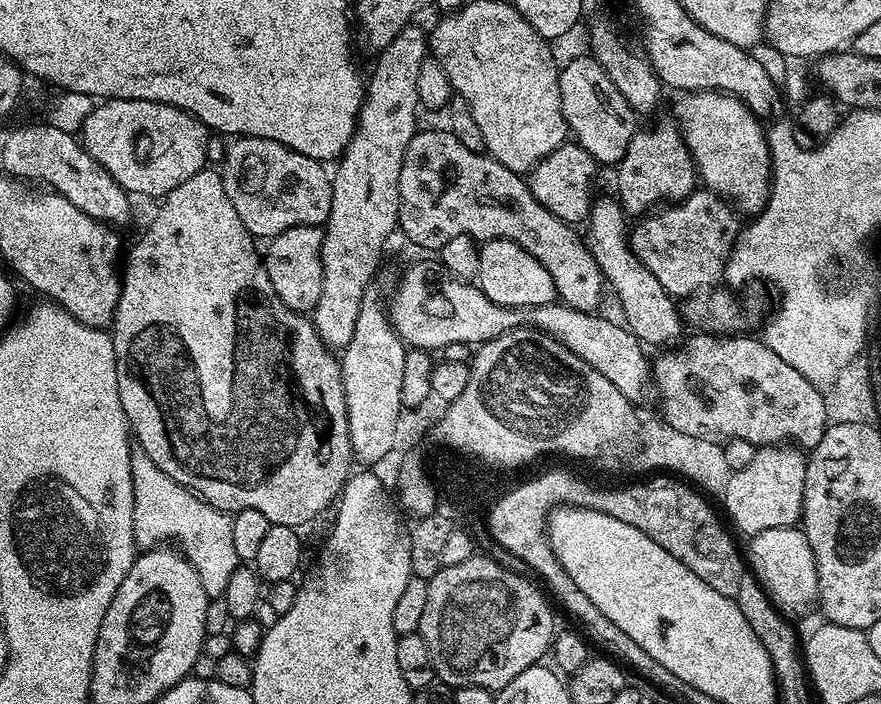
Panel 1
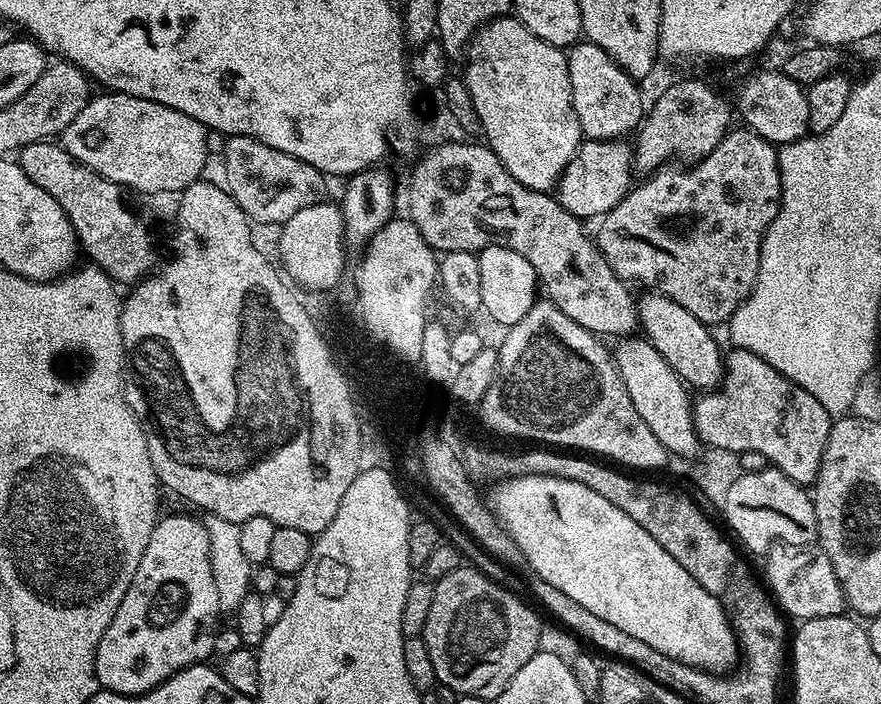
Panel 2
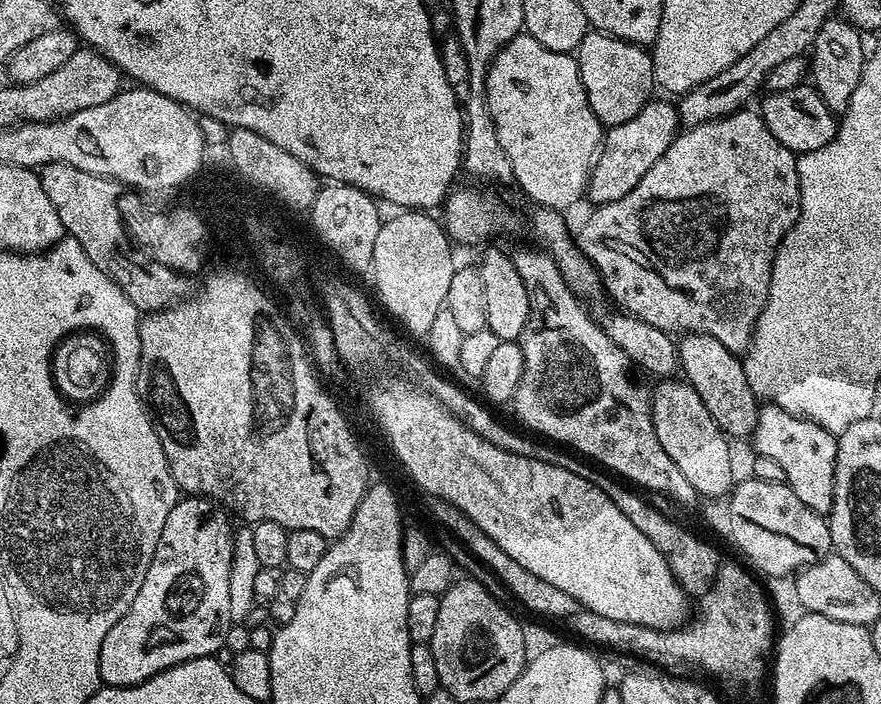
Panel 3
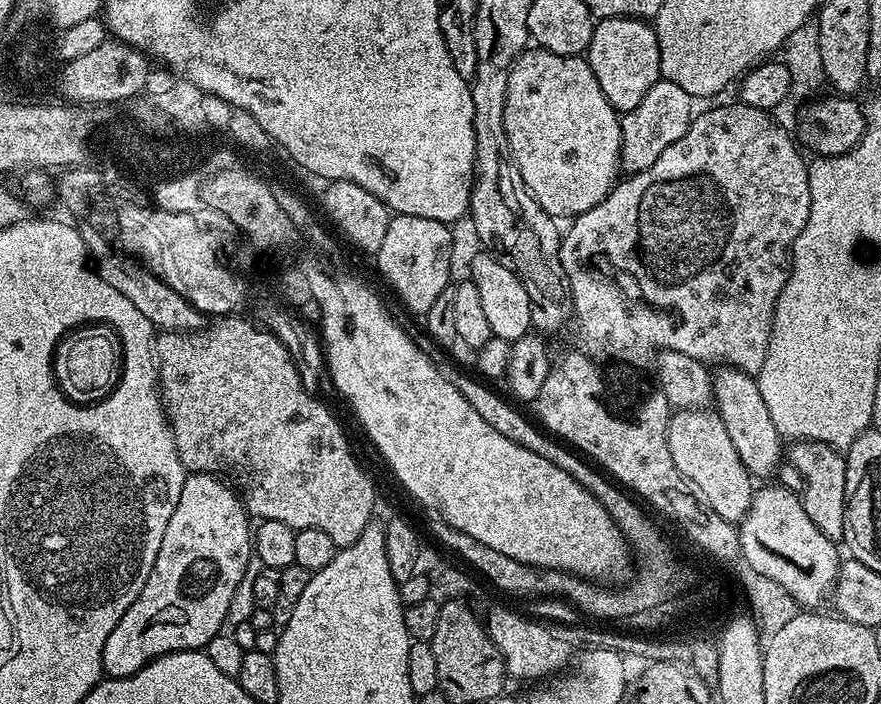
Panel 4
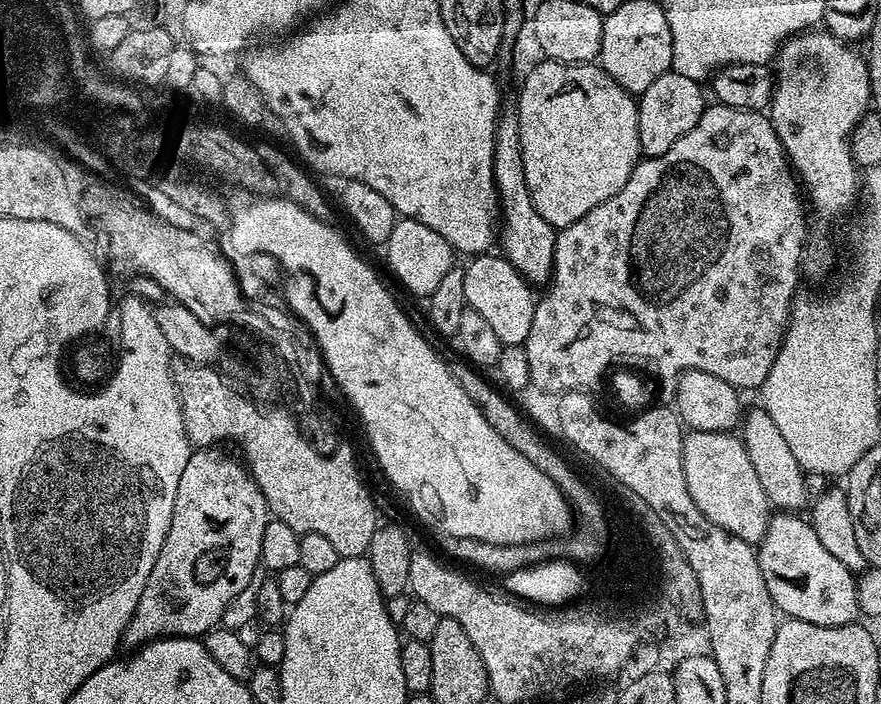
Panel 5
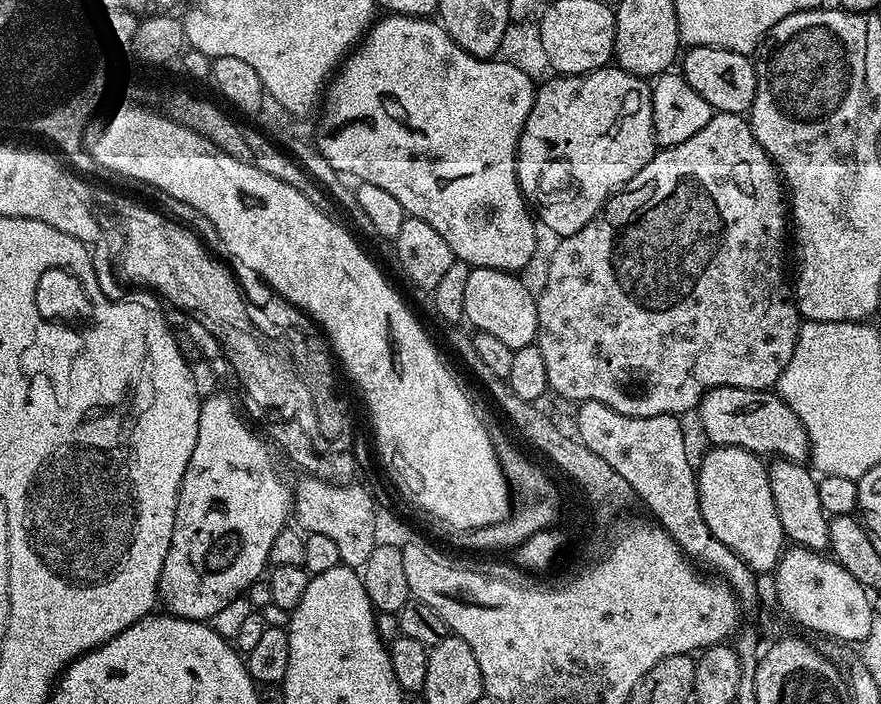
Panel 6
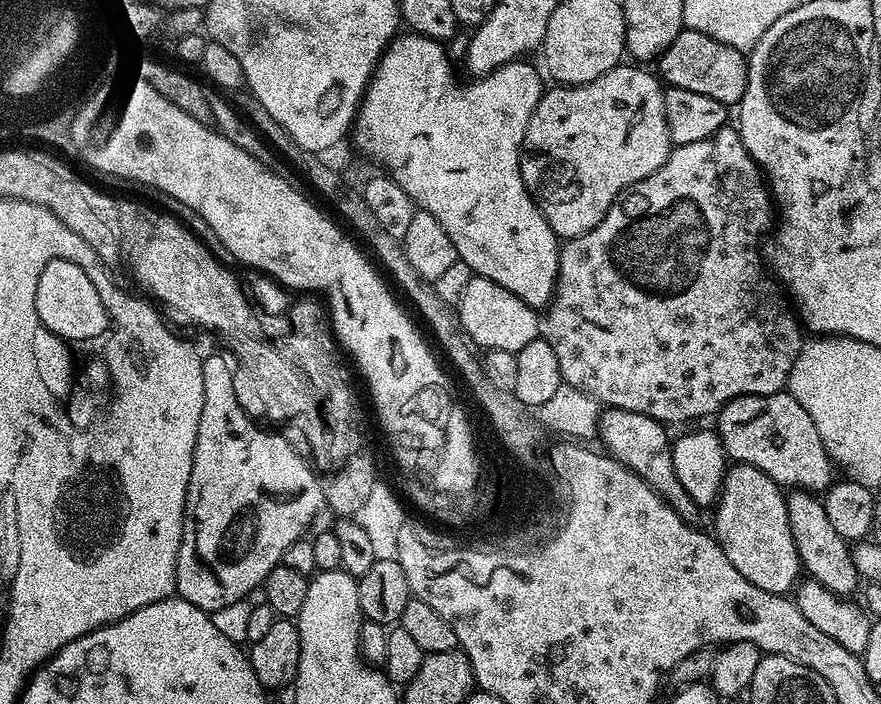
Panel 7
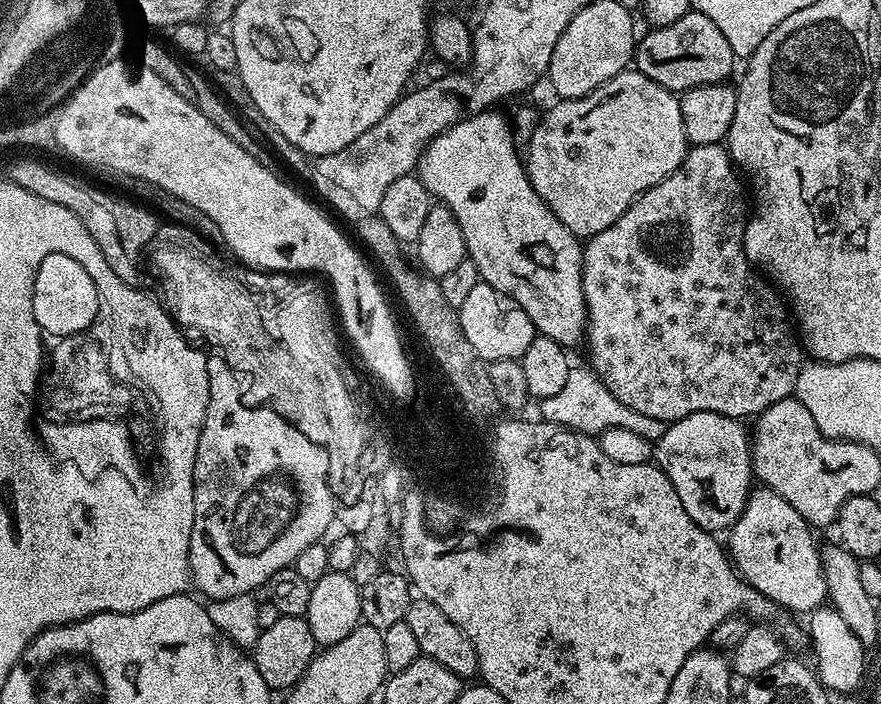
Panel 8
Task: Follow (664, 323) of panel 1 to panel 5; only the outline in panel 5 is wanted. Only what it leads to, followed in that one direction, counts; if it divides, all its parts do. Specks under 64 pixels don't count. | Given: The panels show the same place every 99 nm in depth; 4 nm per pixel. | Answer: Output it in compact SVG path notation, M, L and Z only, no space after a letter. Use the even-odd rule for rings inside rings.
M755 407L749 412L747 409L742 416L742 429L744 428L742 439L746 446L746 455L758 474L758 482L762 485L762 490L766 490L769 505L780 512L799 513L800 507L804 503L805 507L810 500L806 473L801 468L798 458L794 458L786 438L782 438L778 426L774 426L774 418L770 418L770 414L766 414L764 407Z

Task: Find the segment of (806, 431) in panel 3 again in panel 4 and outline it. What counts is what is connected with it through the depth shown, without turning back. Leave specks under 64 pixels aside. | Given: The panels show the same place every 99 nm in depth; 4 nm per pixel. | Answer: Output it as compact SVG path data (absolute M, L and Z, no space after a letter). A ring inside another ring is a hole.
M797 440L791 445L792 449L787 449L786 460L794 466L794 470L798 470L798 474L802 474L804 479L804 491L802 499L804 501L804 509L810 517L810 522L814 522L814 526L818 526L818 530L822 530L822 534L826 534L826 538L840 542L844 538L844 515L846 514L846 456L841 449L831 448L828 444L822 442L814 442L813 440Z

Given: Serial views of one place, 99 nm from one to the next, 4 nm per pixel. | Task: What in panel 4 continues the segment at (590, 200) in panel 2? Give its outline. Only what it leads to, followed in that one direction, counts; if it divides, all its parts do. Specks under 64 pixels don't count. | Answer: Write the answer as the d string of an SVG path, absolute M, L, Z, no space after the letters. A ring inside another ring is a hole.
M661 78L634 106L634 110L623 113L620 118L620 129L622 130L622 142L620 143L620 166L619 171L624 174L650 170L654 162L662 155L666 146L674 146L682 134L692 124L694 111L692 112L694 97L686 94L682 86L674 86L674 82Z

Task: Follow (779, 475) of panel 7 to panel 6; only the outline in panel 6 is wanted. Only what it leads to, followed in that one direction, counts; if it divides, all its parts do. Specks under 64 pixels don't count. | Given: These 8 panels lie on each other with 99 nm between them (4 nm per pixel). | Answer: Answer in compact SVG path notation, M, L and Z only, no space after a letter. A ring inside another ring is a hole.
M711 388L700 399L700 428L712 446L734 446L755 452L761 458L779 458L804 462L809 459L808 435L782 397L772 390L759 392L749 388Z

